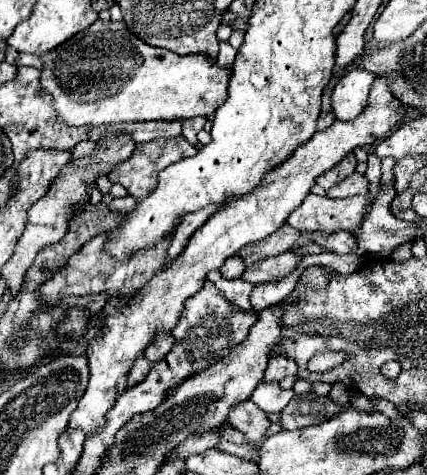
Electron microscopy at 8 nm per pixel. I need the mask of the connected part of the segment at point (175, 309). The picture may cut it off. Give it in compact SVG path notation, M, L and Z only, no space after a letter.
M377 76L371 88L371 98L367 108L351 122L335 120L327 130L315 132L315 136L301 144L293 156L289 156L279 168L273 168L267 176L263 176L263 184L255 192L249 192L249 196L239 196L239 200L231 200L231 204L223 204L201 228L193 232L183 252L167 262L163 270L159 270L147 284L145 290L141 290L141 296L133 300L133 304L127 308L127 312L121 312L117 316L103 314L103 320L107 324L103 336L99 340L91 340L87 348L87 360L89 360L89 384L79 400L77 410L71 414L69 428L71 430L83 430L85 434L93 434L93 430L105 426L105 414L115 404L115 384L117 380L127 374L135 362L135 358L147 348L147 344L155 338L155 332L159 330L173 330L177 324L177 318L183 310L183 304L187 298L191 298L203 282L207 280L207 274L211 270L219 270L223 262L237 254L245 244L257 242L273 234L283 222L287 222L287 216L303 202L303 198L309 194L309 188L315 184L317 176L339 164L349 152L353 152L357 146L365 148L381 138L385 138L397 124L399 124L399 108L401 100L395 98L393 90L389 88L389 80L385 76Z

